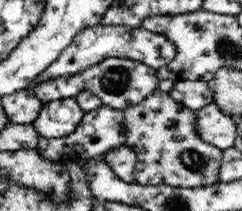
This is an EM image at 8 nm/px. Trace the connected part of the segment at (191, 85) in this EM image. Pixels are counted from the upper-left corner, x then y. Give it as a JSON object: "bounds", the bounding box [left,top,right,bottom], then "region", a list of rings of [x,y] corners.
{"bounds":[168,81,214,111],"region":[[[179,81],[168,93],[177,103],[193,111],[199,111],[214,103],[214,94],[209,90],[209,83],[205,81]]]}

